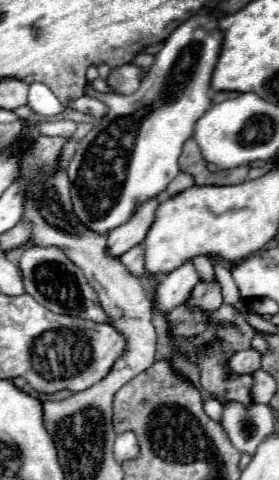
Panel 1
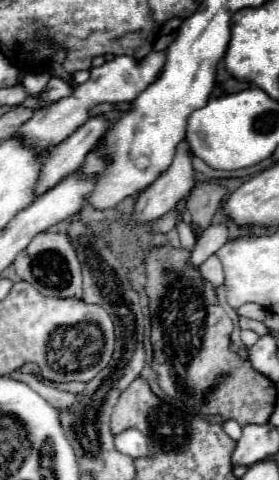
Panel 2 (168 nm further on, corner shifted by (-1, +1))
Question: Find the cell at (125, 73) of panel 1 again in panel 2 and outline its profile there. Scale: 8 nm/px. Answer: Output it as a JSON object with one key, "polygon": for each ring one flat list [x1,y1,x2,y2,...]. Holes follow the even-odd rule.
{"polygon":[[162,50,162,52,150,52,144,58,116,56,114,60,106,62,98,68,90,68,90,78,84,84,76,86,70,96,36,110,34,116,26,124,22,124,22,128,18,132,26,132,26,136,30,136,30,140,38,140,38,144,54,144,56,146,88,120,88,114,94,106,104,104,104,102,112,102,112,104,132,102,140,92,144,92,160,76,164,62,166,62,166,52]]}

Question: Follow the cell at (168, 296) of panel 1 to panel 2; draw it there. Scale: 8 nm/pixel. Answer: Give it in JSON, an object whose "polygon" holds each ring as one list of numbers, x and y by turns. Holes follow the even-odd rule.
{"polygon":[[212,224,212,226,208,226,202,232,202,236,198,238,190,262,194,266,200,266,202,260,206,260,210,254,218,252,218,248,222,244,226,244,226,240,228,240,228,226,226,224]]}

